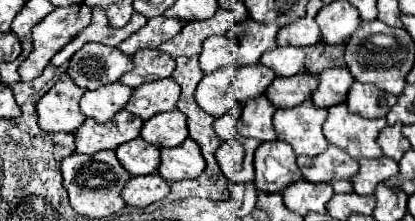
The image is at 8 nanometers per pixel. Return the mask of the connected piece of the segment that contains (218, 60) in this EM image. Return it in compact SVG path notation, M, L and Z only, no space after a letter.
M225 34L211 36L209 40L203 42L203 52L199 54L201 70L205 74L209 74L209 72L215 72L223 66L233 64L235 50L237 50L237 42L231 40L229 36L225 36Z

